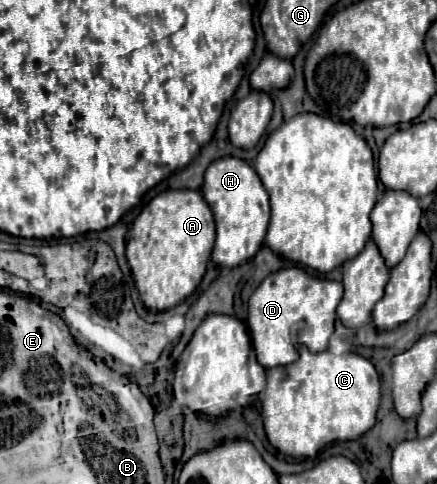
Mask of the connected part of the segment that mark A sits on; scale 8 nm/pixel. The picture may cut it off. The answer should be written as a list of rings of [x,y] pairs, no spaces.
[[[165,190],[135,218],[127,240],[127,262],[149,310],[161,312],[183,302],[201,282],[215,240],[215,220],[199,190]]]

